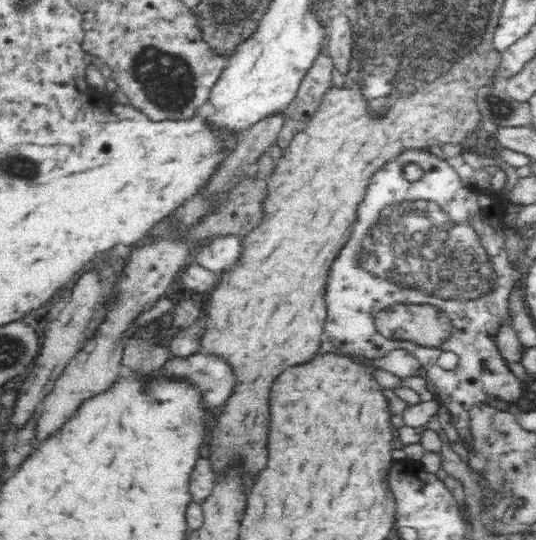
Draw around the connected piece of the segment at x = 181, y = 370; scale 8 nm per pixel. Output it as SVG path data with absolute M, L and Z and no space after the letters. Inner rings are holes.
M204 351L188 354L187 356L170 355L161 368L162 373L172 376L183 376L202 387L206 395L206 403L210 407L224 405L234 387L236 373L232 365L220 355L210 355Z

